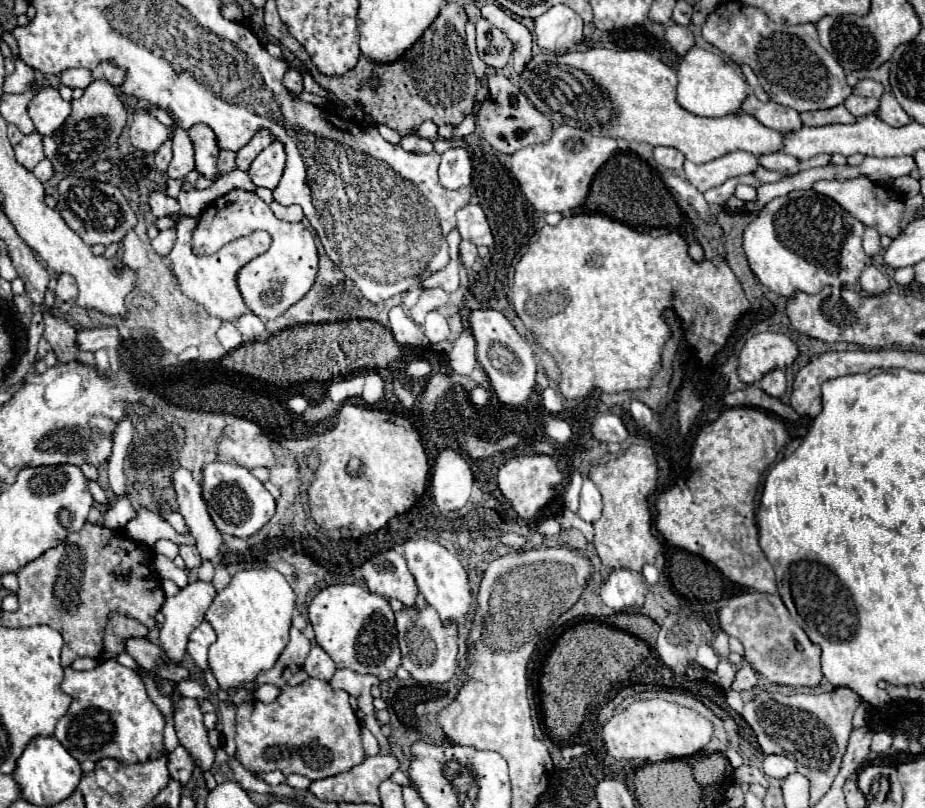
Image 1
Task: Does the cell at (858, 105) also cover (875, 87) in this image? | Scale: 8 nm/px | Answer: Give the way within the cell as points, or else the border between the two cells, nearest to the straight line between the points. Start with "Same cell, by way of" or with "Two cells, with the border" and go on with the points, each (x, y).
Two cells, with the border (854, 94), (880, 100)

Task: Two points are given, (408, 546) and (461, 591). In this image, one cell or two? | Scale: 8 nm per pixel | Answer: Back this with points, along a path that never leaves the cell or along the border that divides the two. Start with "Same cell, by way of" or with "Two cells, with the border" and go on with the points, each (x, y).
Same cell, by way of (425, 554)

